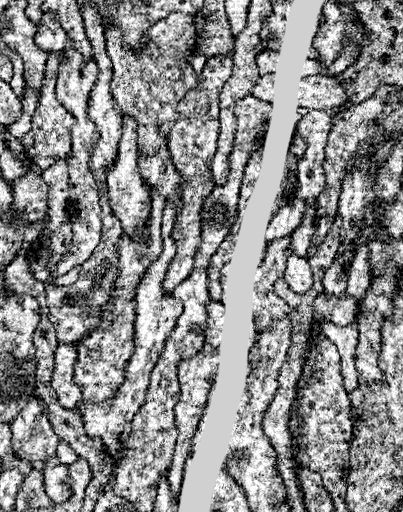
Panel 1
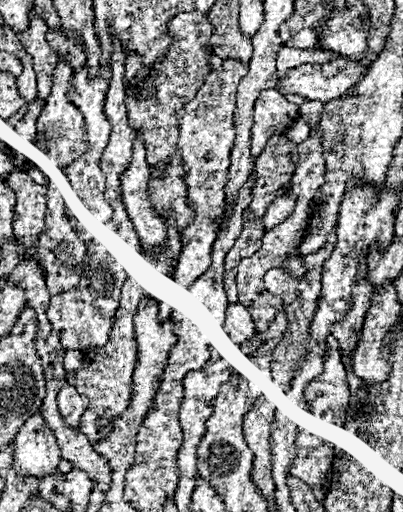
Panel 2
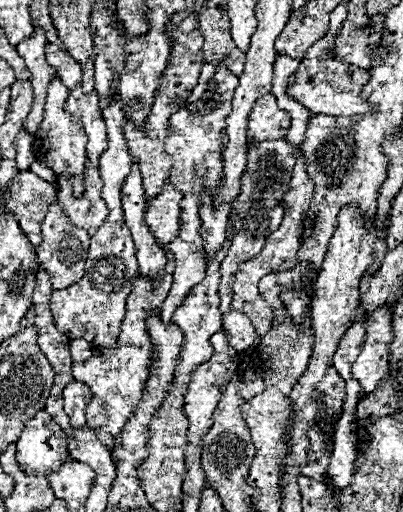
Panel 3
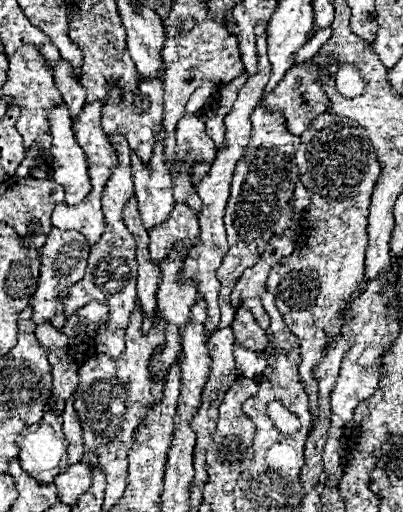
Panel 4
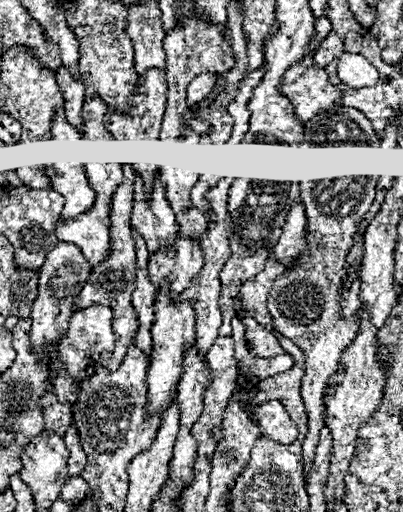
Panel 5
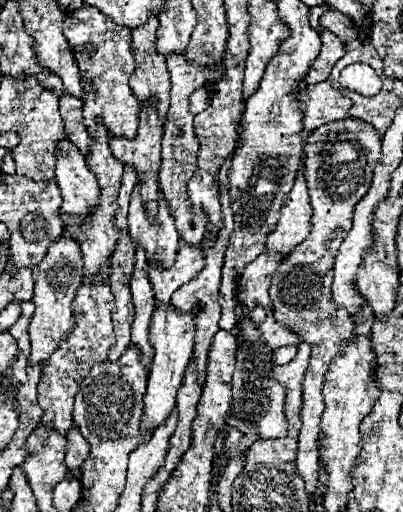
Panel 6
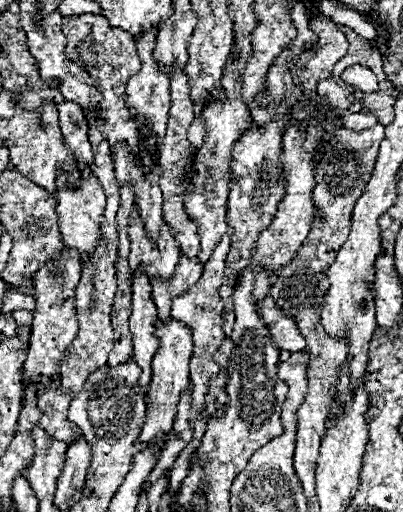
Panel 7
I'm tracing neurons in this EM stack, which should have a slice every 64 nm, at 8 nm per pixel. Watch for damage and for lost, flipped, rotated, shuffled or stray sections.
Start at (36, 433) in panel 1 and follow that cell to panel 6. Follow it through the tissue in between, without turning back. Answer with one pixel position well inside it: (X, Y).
(46, 467)

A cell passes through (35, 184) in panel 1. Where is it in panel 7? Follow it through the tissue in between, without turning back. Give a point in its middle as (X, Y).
(30, 215)

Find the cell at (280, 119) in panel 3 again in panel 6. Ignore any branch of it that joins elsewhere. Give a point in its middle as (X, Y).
(321, 103)

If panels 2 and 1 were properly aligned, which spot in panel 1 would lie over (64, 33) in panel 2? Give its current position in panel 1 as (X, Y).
(52, 39)

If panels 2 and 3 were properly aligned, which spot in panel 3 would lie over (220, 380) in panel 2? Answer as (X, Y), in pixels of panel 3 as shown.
(225, 374)

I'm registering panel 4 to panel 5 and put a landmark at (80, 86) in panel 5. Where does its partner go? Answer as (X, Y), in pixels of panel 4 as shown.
(80, 98)

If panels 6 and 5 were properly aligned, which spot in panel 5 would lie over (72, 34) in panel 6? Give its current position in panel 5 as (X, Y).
(72, 22)

